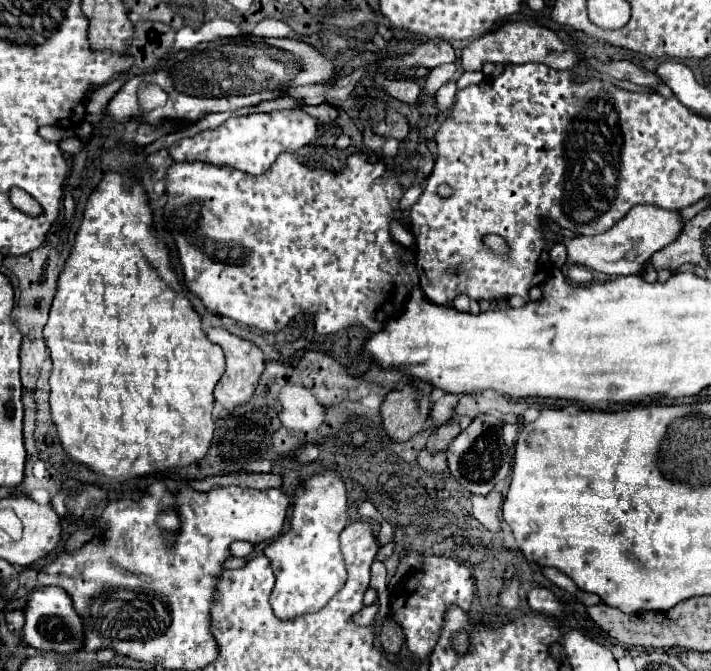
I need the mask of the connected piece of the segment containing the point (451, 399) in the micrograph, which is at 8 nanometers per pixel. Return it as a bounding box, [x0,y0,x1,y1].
[430,394,458,430]

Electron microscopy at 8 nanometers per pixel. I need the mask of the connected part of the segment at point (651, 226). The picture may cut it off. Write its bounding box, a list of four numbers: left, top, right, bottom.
[562,206,682,276]

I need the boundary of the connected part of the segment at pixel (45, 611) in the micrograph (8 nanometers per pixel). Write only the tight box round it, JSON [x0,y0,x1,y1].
[24,586,82,654]

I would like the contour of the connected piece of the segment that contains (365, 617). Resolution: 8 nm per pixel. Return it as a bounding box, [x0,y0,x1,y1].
[352,604,378,626]

